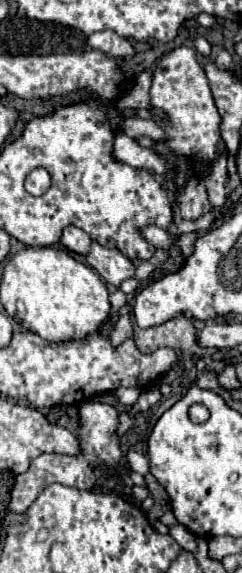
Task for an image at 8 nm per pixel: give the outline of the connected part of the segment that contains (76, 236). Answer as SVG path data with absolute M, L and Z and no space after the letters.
M76 226L64 228L60 242L62 242L68 250L72 250L72 252L76 252L76 254L82 254L82 256L88 254L88 248L90 248L90 244L92 244L92 240L88 238L88 234L86 234L84 230L76 228Z

